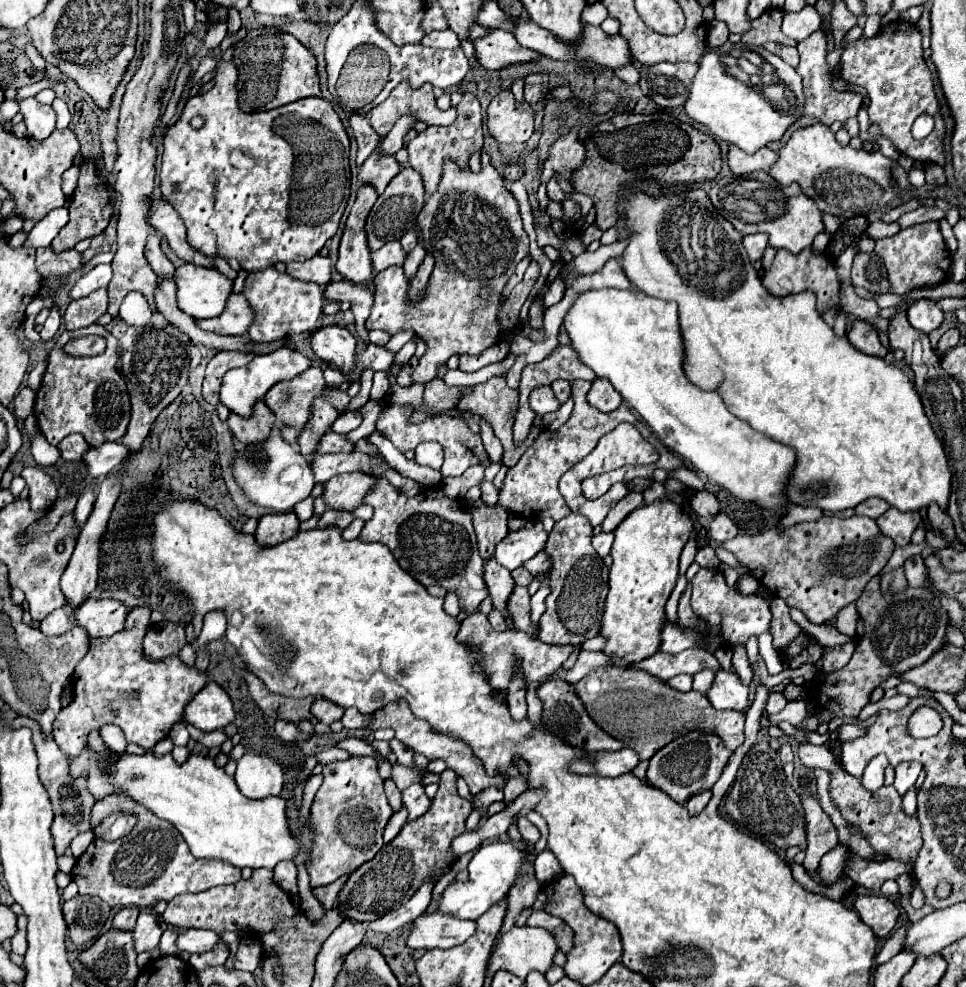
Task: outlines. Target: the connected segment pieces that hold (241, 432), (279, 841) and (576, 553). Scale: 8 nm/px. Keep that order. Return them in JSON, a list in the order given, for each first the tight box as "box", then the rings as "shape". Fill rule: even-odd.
[{"box":[228,400,276,444],"shape":[[[262,400],[256,402],[254,414],[250,418],[240,418],[236,414],[230,414],[228,418],[228,426],[234,438],[240,440],[242,444],[256,444],[260,440],[266,440],[274,424],[276,424],[276,416],[272,416],[272,412]]]},{"box":[70,746,302,870],"shape":[[[86,746],[84,752],[80,752],[80,756],[74,756],[70,760],[70,774],[72,778],[86,776],[88,792],[92,794],[94,800],[102,800],[110,794],[126,794],[136,804],[154,812],[158,818],[168,820],[184,836],[184,840],[190,846],[190,852],[196,858],[218,858],[238,868],[250,866],[250,868],[272,870],[280,860],[292,860],[302,850],[300,842],[288,832],[286,802],[280,796],[270,796],[264,800],[250,800],[242,796],[234,778],[228,776],[224,768],[216,766],[214,760],[204,754],[190,754],[184,764],[178,764],[170,752],[164,756],[156,756],[152,752],[146,752],[142,756],[132,756],[126,752],[116,754],[110,750],[104,750],[104,754],[98,754],[90,746]],[[100,756],[106,756],[106,758],[112,756],[114,762],[108,768],[100,768]]]},{"box":[540,514,608,644],"shape":[[[570,514],[554,524],[550,532],[546,554],[552,556],[550,588],[552,594],[546,600],[546,612],[540,618],[540,640],[546,644],[582,644],[584,640],[598,636],[604,614],[604,600],[608,594],[608,568],[600,556],[596,556],[592,544],[592,526],[580,514]]]}]

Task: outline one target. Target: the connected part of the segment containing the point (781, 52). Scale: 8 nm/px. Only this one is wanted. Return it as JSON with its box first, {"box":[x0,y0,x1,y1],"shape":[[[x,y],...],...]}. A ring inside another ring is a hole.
{"box":[764,42,798,68],"shape":[[[768,42],[768,44],[764,44],[764,48],[774,52],[774,54],[778,54],[792,68],[798,66],[798,50],[796,48],[790,48],[790,46],[784,46],[784,44],[776,44],[776,42]]]}

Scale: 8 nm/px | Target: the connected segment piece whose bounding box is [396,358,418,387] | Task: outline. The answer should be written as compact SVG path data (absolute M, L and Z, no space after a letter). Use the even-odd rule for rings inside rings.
M412 358L408 364L400 370L396 377L397 383L402 387L407 387L411 384L411 372L416 368L418 358Z

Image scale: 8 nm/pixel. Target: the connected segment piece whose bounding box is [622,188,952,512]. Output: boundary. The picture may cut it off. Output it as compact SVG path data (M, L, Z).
M684 188L684 190L674 190L672 194L664 196L648 196L642 190L630 190L628 192L628 204L624 208L626 216L626 228L630 230L628 246L622 256L622 268L628 280L642 292L654 298L670 300L678 304L678 320L680 320L680 330L682 330L682 340L684 340L684 372L692 384L704 390L716 390L720 392L726 408L738 416L740 420L748 422L754 430L764 432L772 440L786 444L796 450L796 466L792 470L792 476L788 478L786 484L786 498L794 506L818 506L822 510L838 512L846 508L854 508L860 502L878 496L886 500L892 508L898 510L922 510L930 502L938 502L940 506L948 506L948 496L950 496L950 468L948 468L948 458L944 452L944 446L940 438L934 434L930 420L924 414L922 402L918 392L914 390L912 382L908 376L894 364L884 362L884 358L868 356L860 350L856 350L846 336L836 336L834 330L824 324L820 314L816 312L816 296L814 292L800 292L792 296L772 296L760 280L760 274L752 268L744 246L742 246L742 236L728 224L728 220L718 220L716 210L712 208L712 202L708 194L702 188Z

